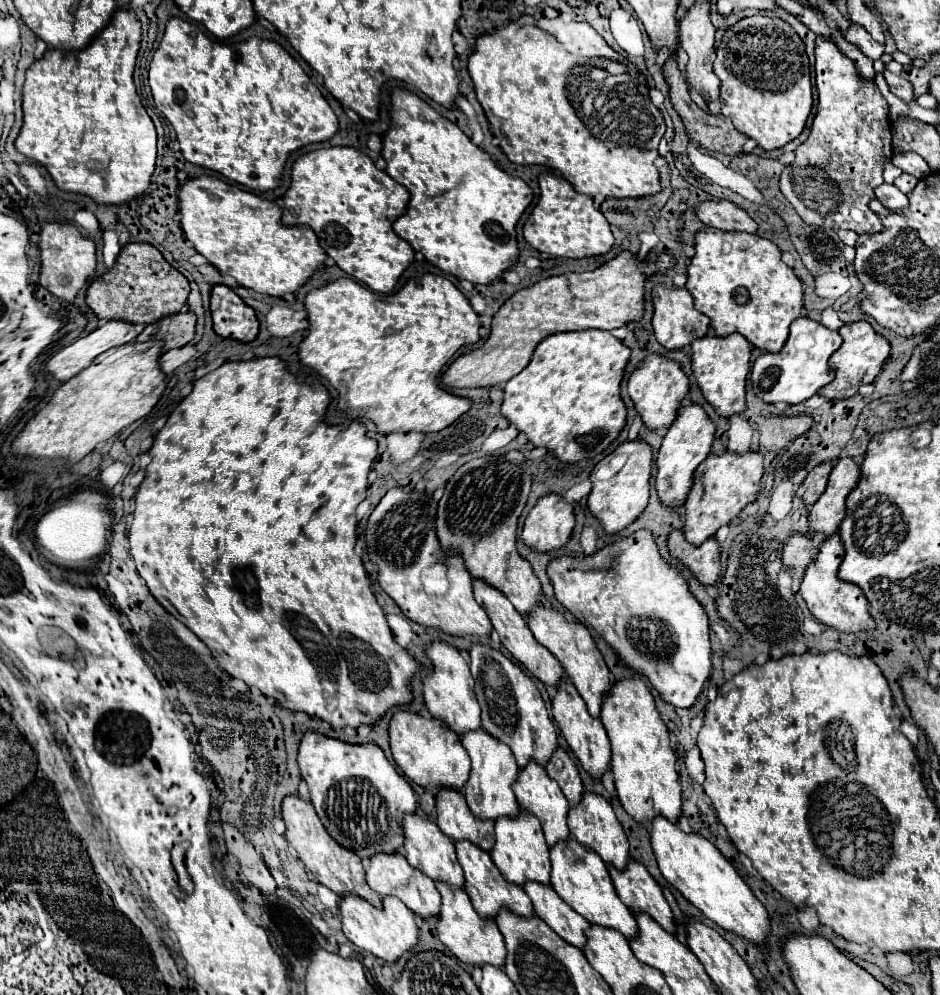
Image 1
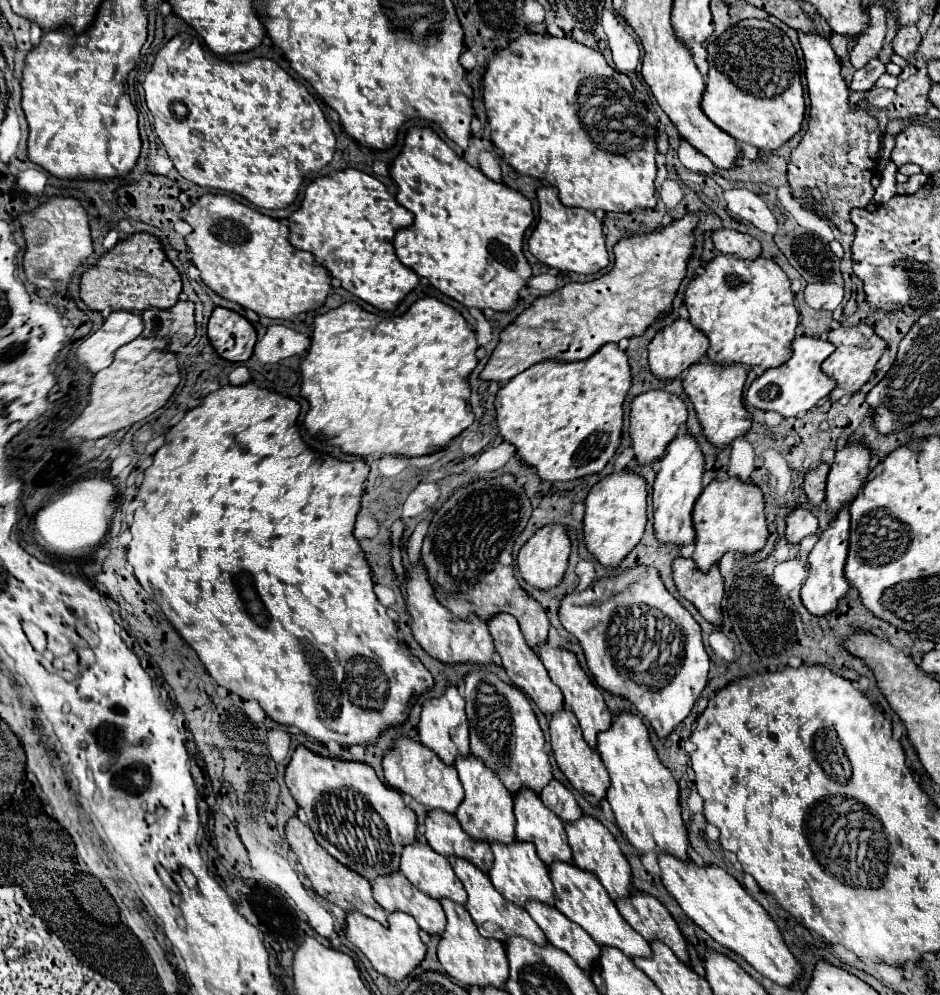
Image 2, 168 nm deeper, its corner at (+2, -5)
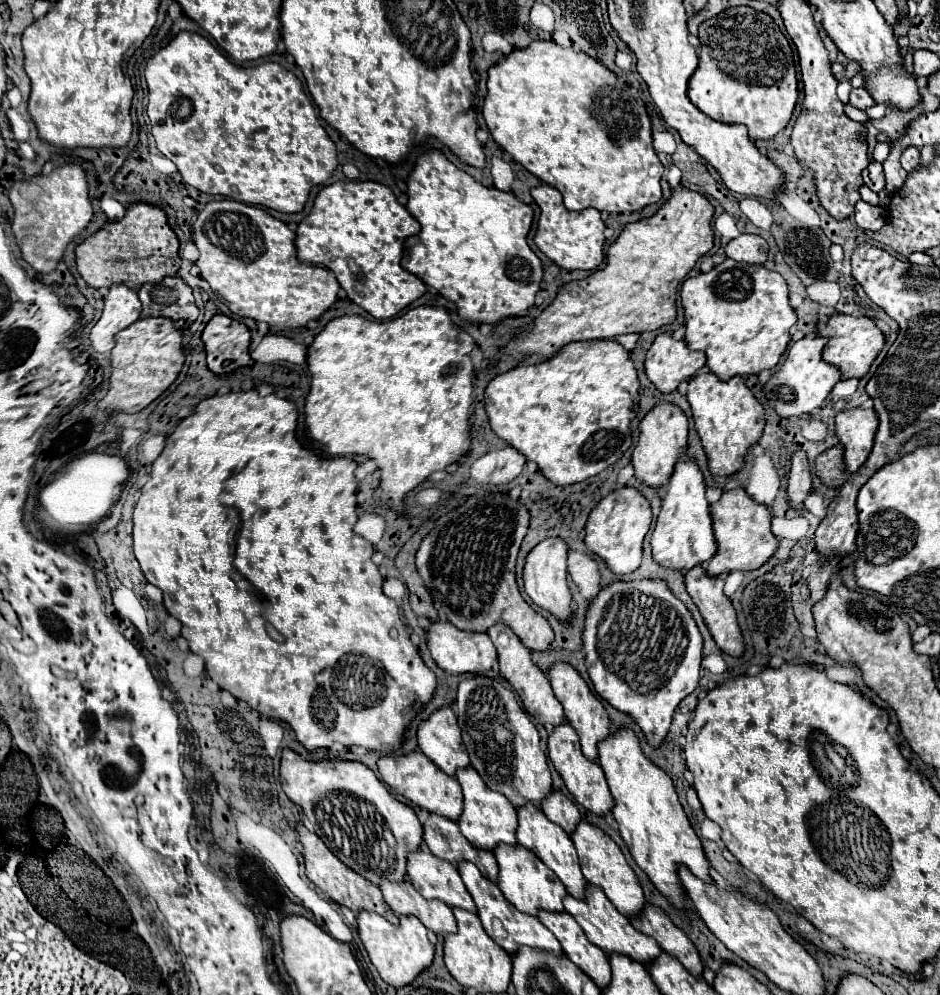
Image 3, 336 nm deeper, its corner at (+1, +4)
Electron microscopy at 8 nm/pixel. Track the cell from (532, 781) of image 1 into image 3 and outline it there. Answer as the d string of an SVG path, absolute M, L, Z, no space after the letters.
M526 803L524 807L518 809L518 831L516 831L518 843L528 847L530 851L534 851L542 863L546 867L550 867L558 879L564 883L564 887L568 889L570 895L574 897L582 897L584 895L584 887L586 887L586 879L580 871L580 863L578 863L578 855L574 849L574 843L570 839L570 835L566 835L566 831L562 831L562 827L558 827L556 823L550 823L550 819L546 819L544 811L540 807L536 807L534 803Z

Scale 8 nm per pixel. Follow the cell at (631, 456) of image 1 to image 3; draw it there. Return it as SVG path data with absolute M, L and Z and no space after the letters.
M626 485L622 489L610 491L610 495L602 497L596 503L596 507L590 511L590 517L586 523L584 541L586 541L586 547L594 555L598 555L606 561L606 565L610 567L612 573L626 575L626 573L632 573L634 569L638 569L638 565L642 561L642 541L650 529L650 523L652 523L650 503L636 487Z

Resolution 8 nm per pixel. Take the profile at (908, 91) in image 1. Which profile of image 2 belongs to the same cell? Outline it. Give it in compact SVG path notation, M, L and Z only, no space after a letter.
M873 86L873 88L869 90L869 94L865 96L865 100L867 100L867 104L873 106L873 108L887 108L887 106L893 102L893 96L895 96L893 90L885 90L885 88Z

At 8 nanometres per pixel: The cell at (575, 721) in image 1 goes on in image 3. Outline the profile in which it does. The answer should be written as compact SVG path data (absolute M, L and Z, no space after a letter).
M564 721L562 725L554 727L554 731L550 733L550 739L548 739L548 757L550 757L550 761L554 763L556 771L562 775L562 779L564 779L568 791L574 795L574 799L580 805L584 805L588 811L592 811L596 815L604 815L614 805L612 793L608 789L606 777L604 777L604 771L602 771L602 767L596 761L586 759L580 751L582 749L580 749L578 733L570 727L570 723Z

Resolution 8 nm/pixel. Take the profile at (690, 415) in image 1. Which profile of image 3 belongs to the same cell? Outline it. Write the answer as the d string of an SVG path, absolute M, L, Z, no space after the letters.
M684 457L676 463L668 483L664 485L664 497L652 533L652 555L664 567L692 569L698 563L708 561L716 551L716 539L712 533L712 519L708 501L704 497L704 475L696 465L696 459Z

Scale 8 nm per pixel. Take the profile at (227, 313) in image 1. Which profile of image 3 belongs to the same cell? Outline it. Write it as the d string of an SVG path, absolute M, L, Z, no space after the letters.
M216 313L202 331L202 341L206 345L208 369L214 373L230 373L240 367L250 367L254 361L250 357L250 329L230 319L224 313Z

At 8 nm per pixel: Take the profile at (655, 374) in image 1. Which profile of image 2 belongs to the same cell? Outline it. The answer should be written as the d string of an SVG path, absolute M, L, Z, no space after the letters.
M651 390L647 394L637 396L631 404L629 436L639 466L653 466L655 462L659 462L665 456L669 442L679 434L685 422L687 422L687 408L679 396L667 394L663 390Z

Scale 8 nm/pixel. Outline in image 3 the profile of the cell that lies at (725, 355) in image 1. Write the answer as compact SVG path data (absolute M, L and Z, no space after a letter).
M700 371L700 375L694 375L694 379L690 379L686 397L690 401L696 431L708 455L708 465L712 475L720 477L732 475L742 467L744 455L762 435L764 429L762 405L754 399L750 389L744 385L742 377L722 381L712 371Z

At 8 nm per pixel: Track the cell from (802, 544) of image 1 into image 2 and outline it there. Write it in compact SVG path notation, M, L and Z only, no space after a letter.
M795 506L787 518L787 530L785 530L785 538L793 544L801 542L805 536L813 534L817 530L817 518L813 514L813 510L809 506Z

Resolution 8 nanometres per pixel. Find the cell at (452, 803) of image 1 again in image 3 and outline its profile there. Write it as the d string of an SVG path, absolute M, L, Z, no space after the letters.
M430 815L424 823L424 841L428 843L430 851L446 859L450 863L460 863L460 861L472 861L478 865L484 877L496 883L498 879L498 865L496 857L488 849L478 849L474 847L458 829L458 823L452 819L444 819L440 815Z

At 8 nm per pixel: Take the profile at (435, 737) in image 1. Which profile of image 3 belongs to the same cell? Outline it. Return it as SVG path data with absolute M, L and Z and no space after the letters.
M412 751L408 755L400 755L400 757L390 757L390 755L380 757L378 771L380 771L380 777L384 783L388 783L392 789L398 789L398 793L402 793L414 805L418 805L430 813L444 815L454 821L460 817L460 813L462 813L460 783L456 781L456 777L446 775L440 767L436 767L430 759L426 759L426 755L422 755L422 751Z

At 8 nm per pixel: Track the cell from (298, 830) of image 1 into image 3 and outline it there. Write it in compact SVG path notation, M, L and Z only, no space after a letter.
M302 823L296 825L296 831L298 831L298 839L302 843L302 855L304 855L304 863L306 863L306 877L318 887L322 889L332 901L352 909L354 913L356 911L374 911L382 917L386 917L390 923L398 923L398 917L390 911L388 905L384 905L384 897L378 889L378 885L370 883L368 879L362 879L362 875L358 875L356 871L350 871L350 867L346 867L338 857L332 855L332 851L322 843L322 839L318 839L318 835L314 835L312 831L308 831Z

